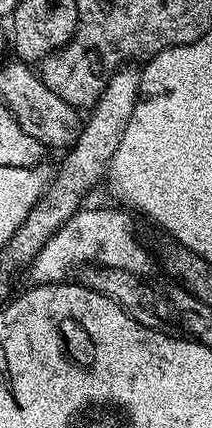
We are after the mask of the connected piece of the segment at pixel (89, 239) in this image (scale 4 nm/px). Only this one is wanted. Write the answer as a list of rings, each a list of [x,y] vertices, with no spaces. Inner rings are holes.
[[[121,206],[88,207],[79,209],[36,253],[28,268],[28,274],[34,278],[35,284],[67,282],[73,276],[70,274],[85,263],[92,263],[88,265],[97,265],[99,268],[127,270],[141,277],[148,276],[154,265],[156,267],[155,256],[153,259],[149,249],[134,236],[129,210]]]

